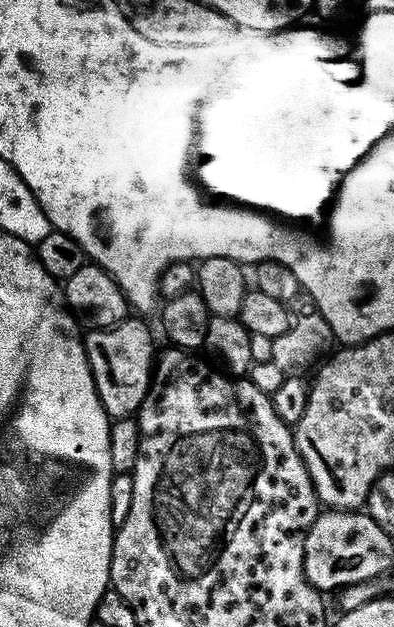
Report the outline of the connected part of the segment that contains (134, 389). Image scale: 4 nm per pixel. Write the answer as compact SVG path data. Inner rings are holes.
M129 318L123 320L120 324L115 324L112 328L106 328L103 330L92 330L87 333L89 336L85 335L83 337L84 349L86 350L86 354L88 355L88 365L90 366L90 370L92 371L92 377L94 378L94 382L97 384L96 389L98 390L98 394L100 395L100 401L102 402L102 406L105 410L108 411L109 417L112 418L128 418L133 414L139 413L140 407L142 406L142 402L146 398L146 394L148 393L149 388L152 387L152 381L154 379L154 357L157 355L158 348L155 348L152 345L152 332L147 328L146 325L143 324L140 320L135 320L135 318ZM108 376L108 380L112 384L104 384L104 379Z

